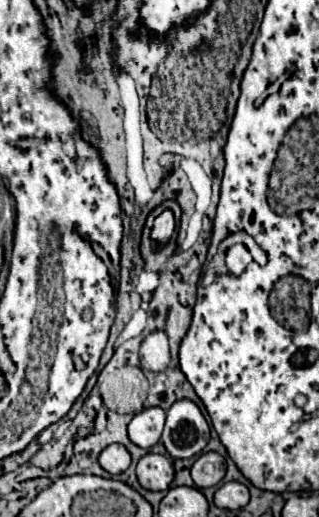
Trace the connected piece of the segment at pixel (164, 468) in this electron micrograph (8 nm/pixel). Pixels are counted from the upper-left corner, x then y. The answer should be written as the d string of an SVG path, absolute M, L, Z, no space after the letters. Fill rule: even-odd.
M148 453L138 461L136 475L144 489L168 491L176 477L176 469L174 469L174 463L170 457Z

